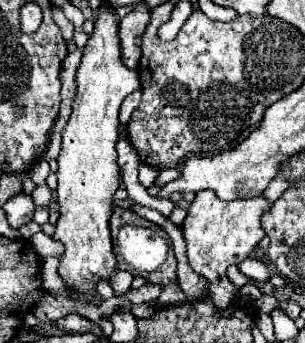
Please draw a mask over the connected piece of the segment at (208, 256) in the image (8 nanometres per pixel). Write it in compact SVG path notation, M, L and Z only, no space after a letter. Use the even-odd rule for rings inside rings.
M201 190L201 194L195 196L187 210L187 218L183 222L183 238L187 242L189 266L199 276L209 280L211 296L220 313L225 310L225 306L229 306L229 302L233 302L233 298L237 298L237 288L227 280L225 270L231 264L237 264L237 258L243 262L265 236L261 216L269 210L269 206L271 202L265 200L265 196L223 202L217 198L217 194L213 194L213 190Z

